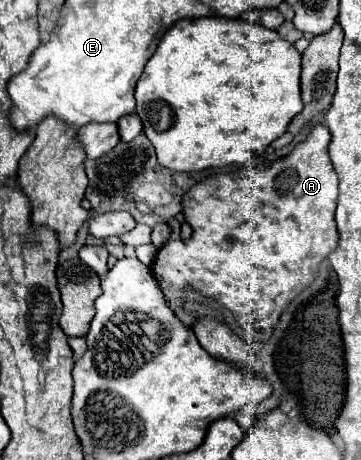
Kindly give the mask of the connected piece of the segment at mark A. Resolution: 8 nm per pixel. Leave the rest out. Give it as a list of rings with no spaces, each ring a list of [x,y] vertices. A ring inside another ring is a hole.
[[[317,124],[311,128],[309,136],[299,142],[285,158],[277,160],[270,164],[260,164],[255,167],[242,167],[241,170],[235,170],[235,172],[221,172],[221,174],[213,174],[213,176],[207,176],[205,180],[197,182],[195,186],[191,186],[183,198],[181,198],[181,212],[185,216],[185,222],[193,228],[193,236],[189,240],[183,240],[183,242],[167,242],[155,256],[155,262],[151,266],[151,272],[155,274],[155,278],[159,280],[159,286],[163,290],[173,290],[173,292],[179,292],[187,286],[199,290],[201,294],[209,296],[209,298],[215,298],[217,302],[221,302],[225,308],[229,308],[237,322],[241,324],[241,328],[245,330],[245,334],[251,338],[251,340],[269,340],[271,334],[273,334],[273,328],[275,324],[279,322],[279,316],[281,312],[291,304],[291,300],[301,292],[305,290],[317,276],[317,268],[319,268],[319,262],[325,260],[329,256],[329,252],[335,250],[337,246],[337,226],[335,226],[335,204],[337,204],[337,184],[339,184],[339,178],[337,178],[337,172],[329,160],[329,152],[327,152],[327,146],[329,146],[329,140],[331,140],[331,134],[329,130],[323,126],[323,124]]]

